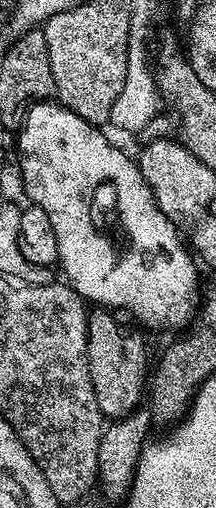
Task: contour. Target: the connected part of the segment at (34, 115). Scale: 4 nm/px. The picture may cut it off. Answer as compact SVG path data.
M57 101L37 102L27 112L26 119L22 121L16 134L18 137L18 166L22 169L22 186L26 189L27 196L30 197L29 201L33 205L44 208L44 212L48 212L48 220L52 220L52 232L56 232L57 265L62 266L63 272L66 273L65 281L79 296L98 308L113 308L115 311L127 310L128 313L135 314L146 326L155 326L158 330L179 329L178 331L181 331L193 323L200 309L200 286L198 290L198 270L194 267L195 259L184 245L183 235L182 238L178 235L181 234L179 227L170 222L168 216L164 216L164 212L160 212L160 208L155 204L152 192L138 170L137 161L131 155L129 158L120 147L113 146L98 130L101 129L95 123L76 116L76 112L72 112Z

